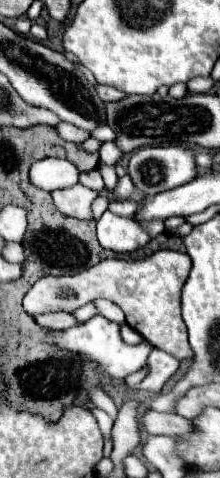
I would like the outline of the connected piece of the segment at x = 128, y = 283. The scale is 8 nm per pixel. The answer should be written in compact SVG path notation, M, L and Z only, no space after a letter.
M158 250L158 252L154 252L146 258L138 258L138 260L108 258L80 274L74 274L74 276L42 276L42 278L38 278L34 282L34 286L26 292L22 306L24 306L26 314L38 316L38 314L46 314L46 312L74 312L76 308L80 308L92 300L106 298L124 310L128 326L132 326L136 332L140 332L154 348L166 350L172 356L176 356L178 360L184 360L184 358L192 358L186 324L180 316L180 290L188 278L188 274L190 274L190 256L184 252Z

